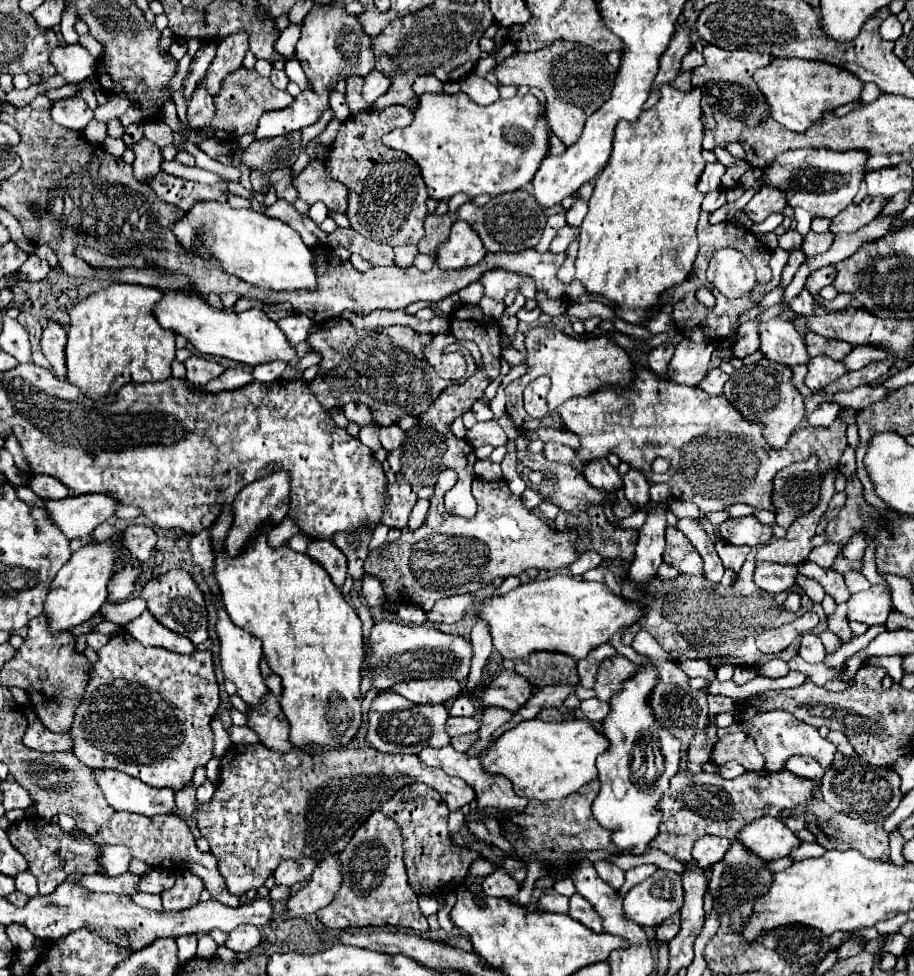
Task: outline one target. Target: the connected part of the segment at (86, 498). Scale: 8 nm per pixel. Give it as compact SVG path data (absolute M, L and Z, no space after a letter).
M28 485L16 487L16 495L26 503L48 507L52 521L64 529L68 539L90 537L94 527L112 517L118 507L118 501L110 495L78 495L60 501L44 501Z

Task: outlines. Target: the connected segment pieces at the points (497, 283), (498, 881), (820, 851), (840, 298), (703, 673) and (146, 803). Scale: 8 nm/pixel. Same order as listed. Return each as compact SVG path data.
M498 267L498 269L486 271L486 273L480 277L480 283L484 285L484 291L486 291L488 297L492 297L492 299L496 299L496 301L502 301L508 291L516 289L516 287L514 287L516 283L512 283L512 279L514 279L512 273L508 273L506 269L500 269L500 267Z
M500 867L484 877L480 889L484 891L484 895L490 895L490 897L506 897L506 899L518 897L518 881L506 875L506 871Z
M800 843L798 847L794 847L790 851L788 857L798 861L798 859L806 859L806 857L818 857L818 855L824 855L824 853L826 853L826 849L820 847L818 843Z
M839 293L837 297L831 301L825 300L821 297L816 297L815 302L823 306L827 312L838 312L846 309L847 305L854 298L850 293Z
M687 659L676 663L689 678L701 677L710 682L716 679L715 669L705 659Z
M96 771L94 781L108 805L116 811L128 811L138 815L162 815L174 809L174 791L148 787L132 775L120 771Z

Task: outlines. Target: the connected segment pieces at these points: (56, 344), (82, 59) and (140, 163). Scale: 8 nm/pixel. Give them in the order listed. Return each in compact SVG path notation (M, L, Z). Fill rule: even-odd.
M50 319L42 335L42 353L60 379L66 379L64 347L66 347L66 331L58 321Z
M58 45L50 55L50 63L68 83L76 85L96 73L96 59L80 45Z
M142 137L134 147L132 147L136 159L132 163L134 167L134 177L138 181L144 183L146 175L154 175L160 171L160 163L162 163L162 155L160 155L160 149L148 141L146 137Z

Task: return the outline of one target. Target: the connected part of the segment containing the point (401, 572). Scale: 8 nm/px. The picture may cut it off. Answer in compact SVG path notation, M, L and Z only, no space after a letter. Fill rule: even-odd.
M442 471L430 495L430 509L420 529L404 533L394 543L382 549L372 549L364 561L364 573L382 581L386 597L406 601L430 611L432 605L450 595L474 593L490 585L496 577L520 575L526 569L556 571L568 567L578 559L572 551L572 535L560 535L552 531L544 519L524 507L522 499L508 491L508 483L474 479L472 495L478 503L478 511L472 519L452 517L444 509L444 494L454 483L454 473ZM452 537L466 537L470 543L452 543Z

